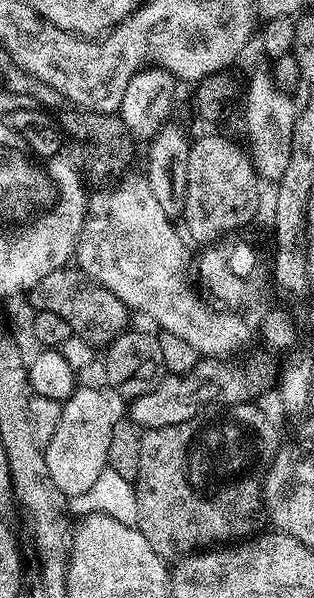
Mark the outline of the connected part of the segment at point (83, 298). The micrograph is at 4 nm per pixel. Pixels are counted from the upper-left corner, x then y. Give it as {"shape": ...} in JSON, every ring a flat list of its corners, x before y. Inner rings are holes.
{"shape":[[72,267,56,269,46,275,42,283,28,290,26,300,33,305,33,310,62,315,62,319,70,323,73,337,81,337,95,347,108,346,114,338,122,336,129,328,129,309,113,293,91,284,83,273]]}

